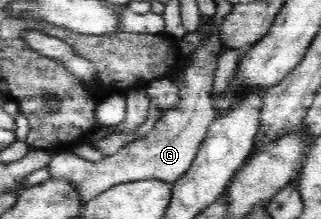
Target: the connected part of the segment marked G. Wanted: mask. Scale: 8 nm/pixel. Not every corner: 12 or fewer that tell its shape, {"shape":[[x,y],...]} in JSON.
{"shape":[[210,34],[187,56],[179,102],[143,138],[97,162],[53,154],[50,179],[83,203],[122,183],[176,182],[215,119],[223,53]]}

